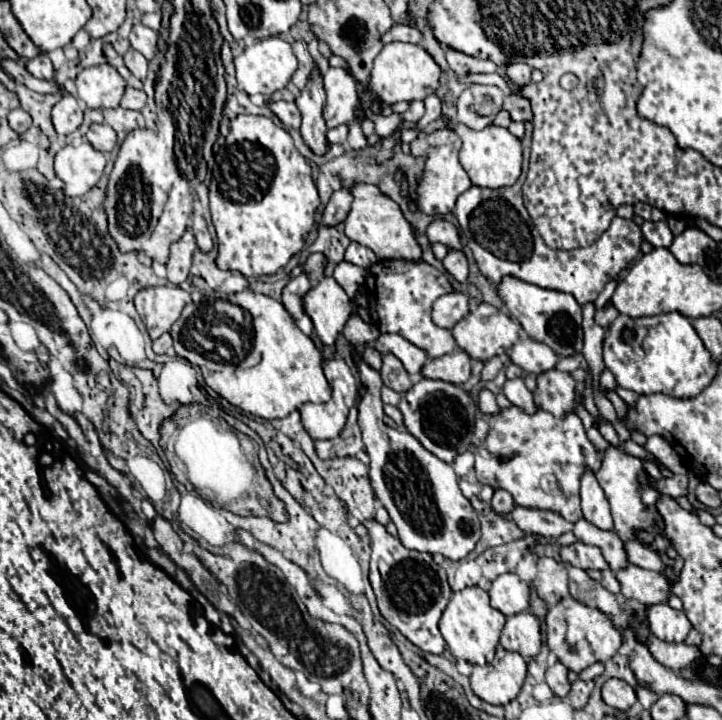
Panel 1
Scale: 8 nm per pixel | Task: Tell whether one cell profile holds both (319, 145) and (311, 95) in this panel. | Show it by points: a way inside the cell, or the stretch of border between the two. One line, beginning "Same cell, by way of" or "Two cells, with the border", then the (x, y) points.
Same cell, by way of (318, 119)

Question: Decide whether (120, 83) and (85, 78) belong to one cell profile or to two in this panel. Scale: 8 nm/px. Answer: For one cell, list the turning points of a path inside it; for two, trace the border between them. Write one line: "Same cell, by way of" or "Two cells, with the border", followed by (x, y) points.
Same cell, by way of (102, 78)

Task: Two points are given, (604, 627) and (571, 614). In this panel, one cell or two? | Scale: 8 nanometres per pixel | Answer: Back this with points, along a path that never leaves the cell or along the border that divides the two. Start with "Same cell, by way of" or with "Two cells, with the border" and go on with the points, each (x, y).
Same cell, by way of (586, 624)

